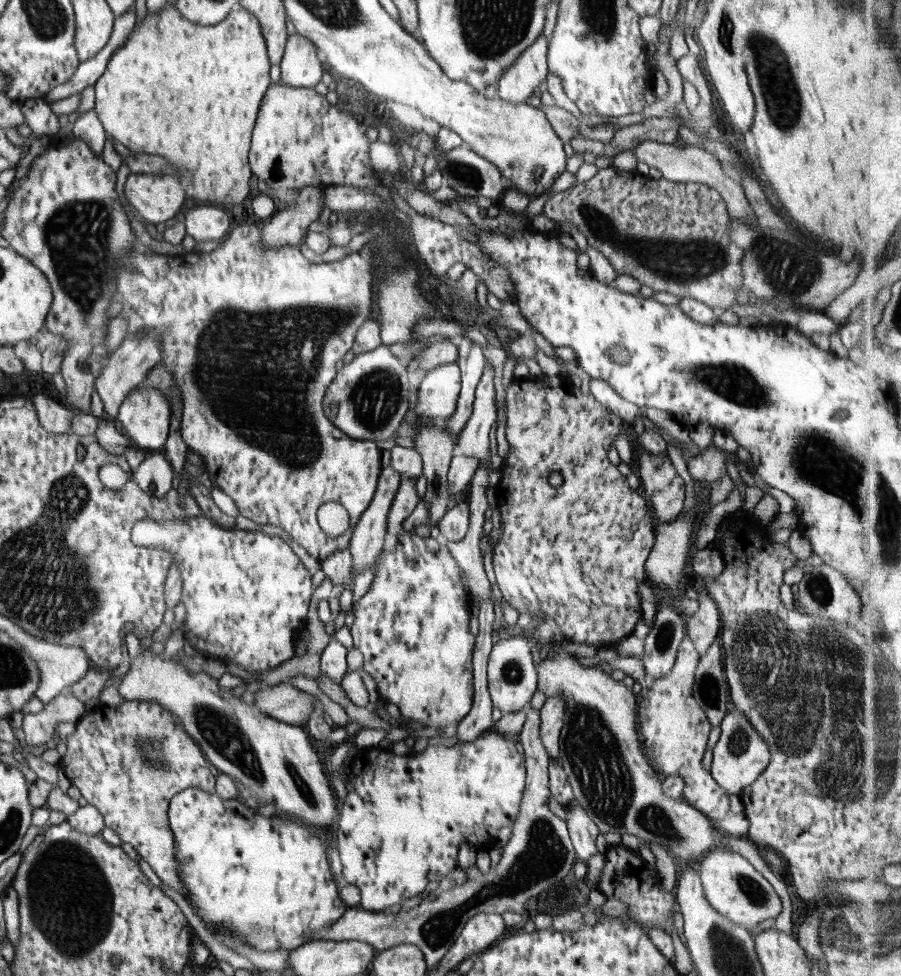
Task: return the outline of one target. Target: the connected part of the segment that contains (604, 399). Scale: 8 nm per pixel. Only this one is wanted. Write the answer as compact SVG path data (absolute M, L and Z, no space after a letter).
M591 378L589 388L591 395L598 402L601 402L607 409L620 415L628 422L632 423L638 418L636 416L642 416L639 406L620 396L605 380Z

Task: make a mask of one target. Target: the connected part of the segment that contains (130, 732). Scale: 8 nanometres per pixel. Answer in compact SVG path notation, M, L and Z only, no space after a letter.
M128 700L128 701L124 701L122 704L119 704L118 706L115 706L115 707L109 707L108 705L104 705L100 703L100 704L94 705L89 711L80 713L75 731L73 732L73 734L71 734L71 736L69 736L69 738L67 738L66 745L67 745L66 753L64 754L64 757L61 757L60 768L63 769L63 771L65 772L65 775L67 776L68 780L70 780L71 784L74 785L76 788L78 788L78 790L81 792L81 795L84 796L84 798L86 798L86 800L88 801L88 804L94 805L96 808L99 808L99 811L102 813L105 826L107 826L108 828L112 828L112 830L114 830L114 832L116 832L116 834L118 834L118 836L121 838L122 842L130 842L130 844L132 844L132 848L135 848L139 856L142 859L144 859L146 862L148 862L148 864L150 864L150 866L152 867L152 870L154 870L154 872L161 878L161 881L163 882L163 884L165 886L170 886L170 888L174 888L174 890L177 890L178 892L180 892L186 898L188 903L193 907L194 914L200 917L200 911L198 911L197 908L195 908L195 906L191 904L191 898L189 898L189 892L185 890L185 886L183 886L183 884L181 883L181 880L179 880L179 876L181 875L181 872L179 872L177 867L177 860L175 860L175 840L173 839L173 832L171 831L171 828L168 822L168 816L167 816L169 804L170 804L170 801L174 798L174 795L178 794L179 792L182 792L183 790L186 790L186 788L194 787L194 788L205 790L206 792L211 792L211 793L215 792L214 786L216 786L217 776L214 776L214 774L212 774L212 772L210 771L211 761L207 761L207 758L203 755L202 749L198 746L198 743L183 729L182 726L180 726L179 724L176 724L176 722L174 721L174 716L172 716L172 714L169 711L166 711L162 705L156 704L154 702L148 702L146 700Z

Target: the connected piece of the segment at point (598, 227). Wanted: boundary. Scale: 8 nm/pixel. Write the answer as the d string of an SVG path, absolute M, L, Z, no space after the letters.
M610 166L606 169L600 169L592 179L584 183L557 192L556 195L554 193L553 197L550 197L544 204L543 214L546 218L553 220L557 224L557 227L565 220L572 222L580 233L586 237L589 245L592 246L592 248L596 248L598 252L602 252L609 260L618 275L632 276L632 278L635 278L640 282L641 286L648 286L648 288L652 288L654 292L669 292L680 298L690 297L699 300L715 311L730 310L732 306L738 304L736 294L738 294L739 290L744 288L742 270L742 257L744 256L743 248L736 244L730 244L730 213L728 212L722 195L707 184L700 184L697 182L670 182L664 178L657 180L650 178L648 175L642 175L637 170L624 171Z

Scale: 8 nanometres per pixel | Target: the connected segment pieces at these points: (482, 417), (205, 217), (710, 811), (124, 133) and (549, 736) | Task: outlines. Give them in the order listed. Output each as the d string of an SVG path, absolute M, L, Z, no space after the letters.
M485 365L475 390L473 411L458 434L457 451L464 456L486 460L490 452L490 428L497 422L496 386L492 365Z
M217 207L194 208L184 218L185 233L197 242L219 241L228 236L232 220Z
M687 638L681 642L670 674L656 678L648 687L646 697L638 694L636 720L643 749L652 768L662 779L675 774L682 775L685 782L682 800L686 800L717 823L728 814L731 800L729 794L702 765L711 724L693 693L695 670L700 659L692 641Z
M166 4L156 14L146 15L144 20L135 26L126 42L117 48L109 58L103 76L96 81L94 110L107 134L111 134L134 154L146 153L151 156L152 154L154 156L160 154L160 157L168 158L168 162L178 168L176 177L180 180L188 198L208 200L208 202L224 202L224 204L240 204L250 192L248 182L253 174L249 165L251 138L262 100L265 99L269 84L271 84L271 62L266 40L262 36L262 28L260 28L258 20L250 13L241 7L239 10L230 11L228 17L219 24L200 26L200 24L186 20L174 5Z
M553 696L545 699L541 708L541 739L550 759L556 760L559 755L559 736L564 726L565 700Z

